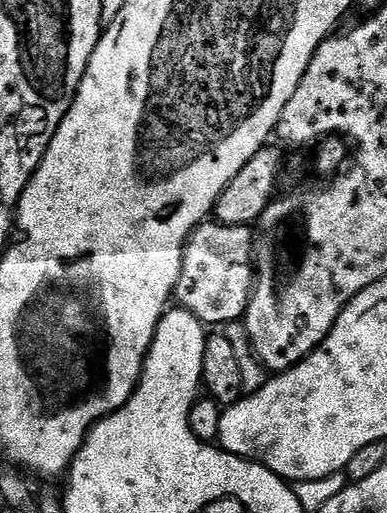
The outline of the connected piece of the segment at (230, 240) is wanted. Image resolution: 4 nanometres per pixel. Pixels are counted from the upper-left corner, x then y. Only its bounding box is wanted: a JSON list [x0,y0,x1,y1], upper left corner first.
[174,223,256,327]

